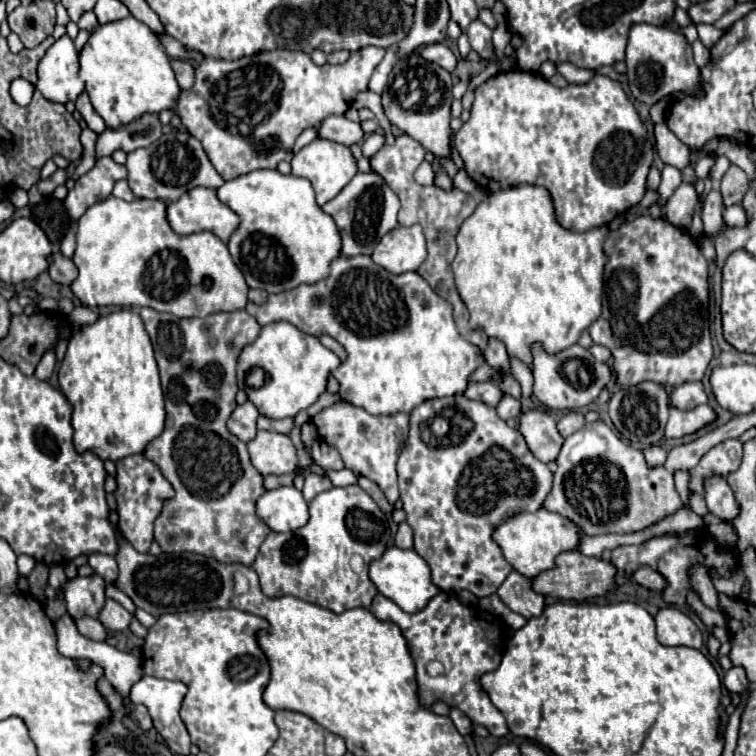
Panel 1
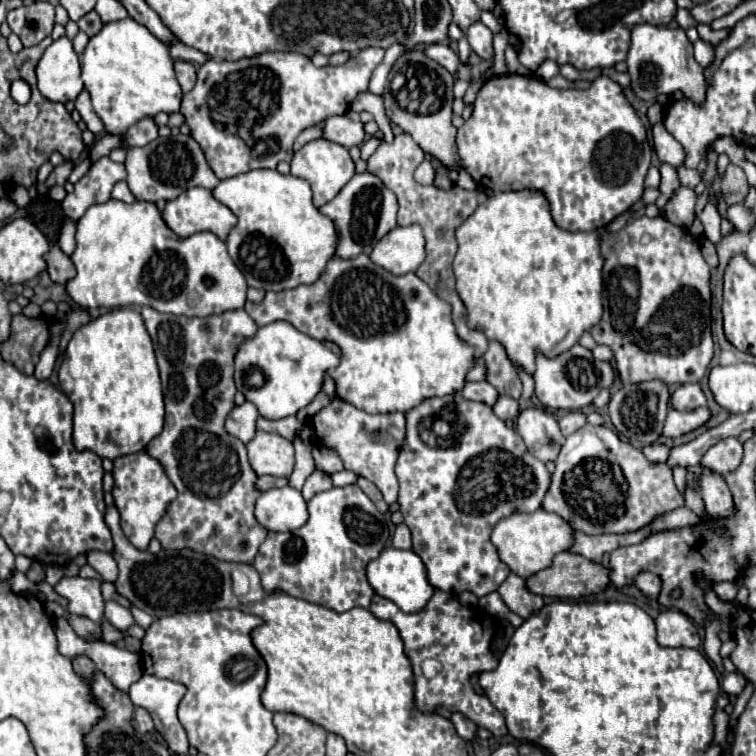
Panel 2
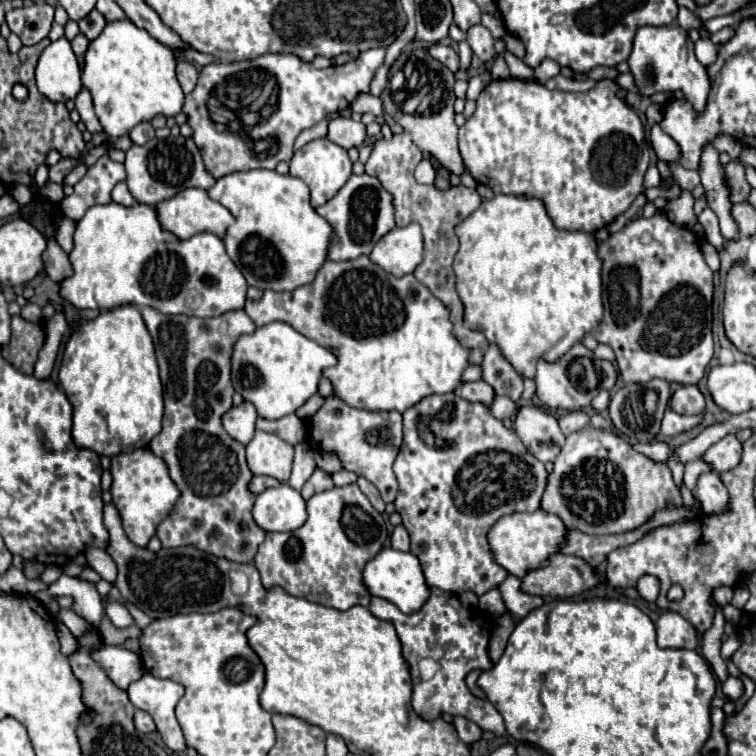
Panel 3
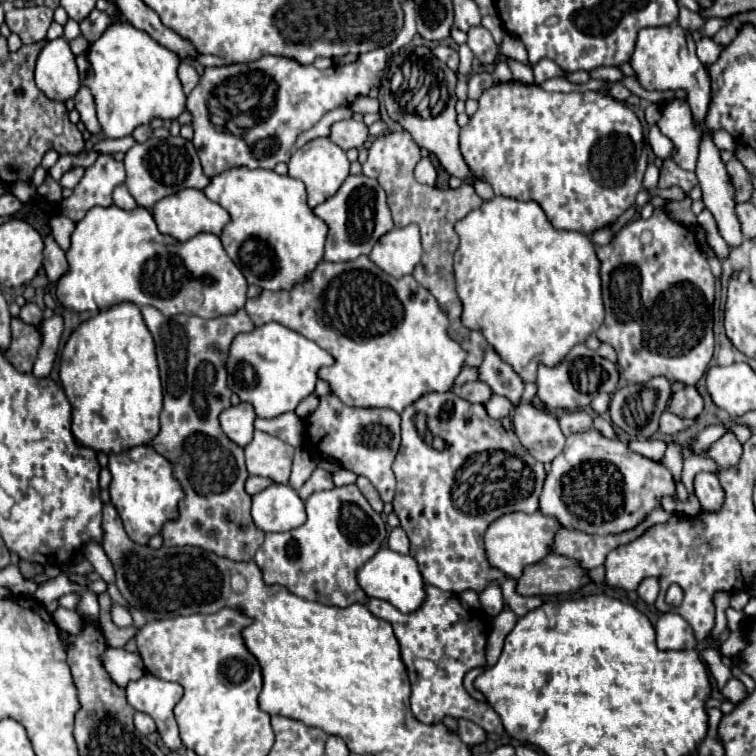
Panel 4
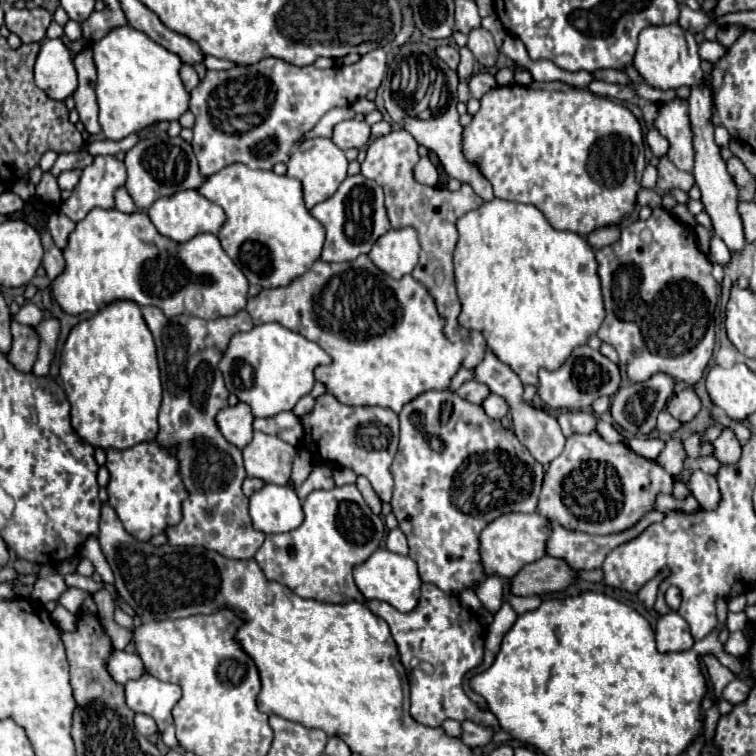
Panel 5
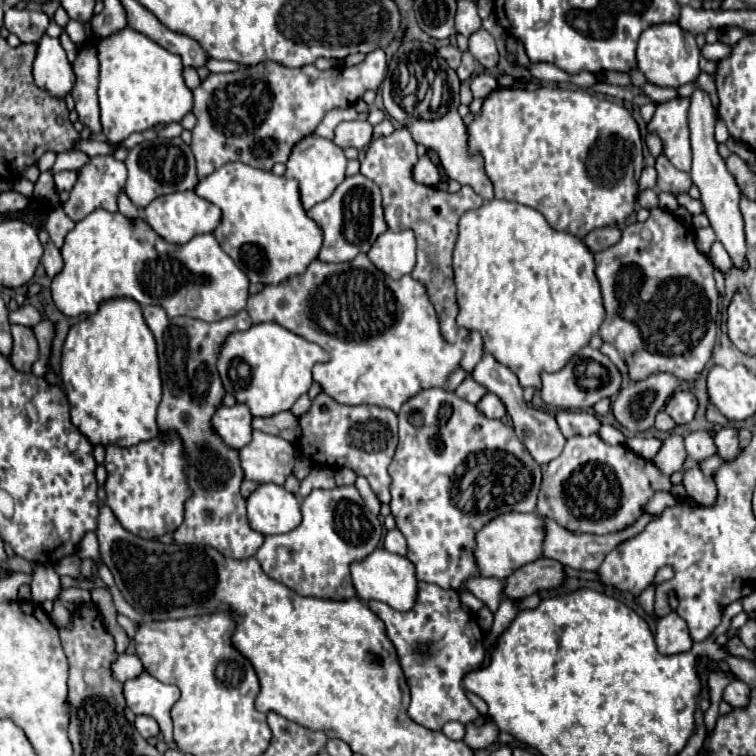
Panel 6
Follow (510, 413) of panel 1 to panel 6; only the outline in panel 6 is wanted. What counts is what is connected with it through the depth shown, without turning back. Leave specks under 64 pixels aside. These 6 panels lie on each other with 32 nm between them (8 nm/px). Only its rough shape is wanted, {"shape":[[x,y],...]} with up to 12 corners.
{"shape":[[486,396],[476,404],[486,418],[504,418],[498,396]]}

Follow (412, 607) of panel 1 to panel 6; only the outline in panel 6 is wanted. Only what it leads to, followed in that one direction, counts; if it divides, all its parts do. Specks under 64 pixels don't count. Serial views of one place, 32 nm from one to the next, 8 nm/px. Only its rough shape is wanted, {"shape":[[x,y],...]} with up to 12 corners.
{"shape":[[376,548],[352,562],[364,602],[406,612],[416,602],[412,562]]}

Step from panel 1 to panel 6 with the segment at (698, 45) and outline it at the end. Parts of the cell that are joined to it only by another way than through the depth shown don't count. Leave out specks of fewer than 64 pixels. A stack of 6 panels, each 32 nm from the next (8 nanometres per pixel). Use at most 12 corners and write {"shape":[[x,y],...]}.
{"shape":[[724,42],[706,44],[702,56],[708,60],[724,60],[732,46]]}

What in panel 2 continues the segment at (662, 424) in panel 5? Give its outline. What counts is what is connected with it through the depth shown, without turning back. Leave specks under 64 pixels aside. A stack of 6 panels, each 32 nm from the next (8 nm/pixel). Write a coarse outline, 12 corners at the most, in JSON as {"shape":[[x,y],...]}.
{"shape":[[706,406],[696,412],[670,408],[662,434],[668,438],[692,432],[708,420]]}

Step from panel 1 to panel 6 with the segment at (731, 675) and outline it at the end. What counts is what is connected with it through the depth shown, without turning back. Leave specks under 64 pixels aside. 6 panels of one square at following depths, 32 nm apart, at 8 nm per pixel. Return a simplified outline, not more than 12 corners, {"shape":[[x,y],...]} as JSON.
{"shape":[[734,678],[724,690],[724,700],[732,708],[748,704],[750,688]]}

